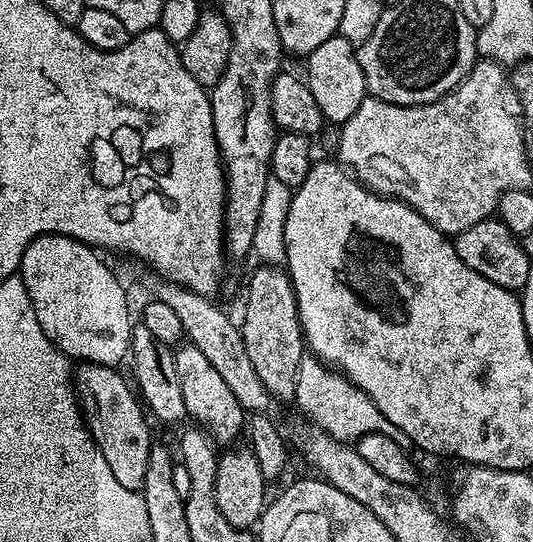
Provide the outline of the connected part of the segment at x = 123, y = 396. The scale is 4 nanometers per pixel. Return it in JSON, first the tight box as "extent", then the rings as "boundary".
{"extent":[73,362,153,492],"boundary":[[[84,362],[74,371],[73,382],[83,420],[97,448],[101,448],[101,456],[105,456],[105,464],[109,464],[113,477],[123,487],[139,492],[145,484],[153,439],[151,430],[147,427],[149,418],[142,401],[137,397],[132,383],[128,379],[127,383],[119,372],[113,366]]]}

